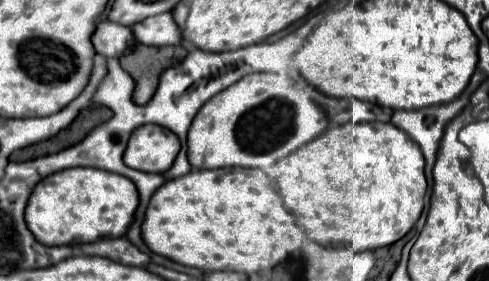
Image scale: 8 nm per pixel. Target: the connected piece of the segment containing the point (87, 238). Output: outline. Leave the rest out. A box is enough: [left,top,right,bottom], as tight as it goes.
[25,166,137,246]

